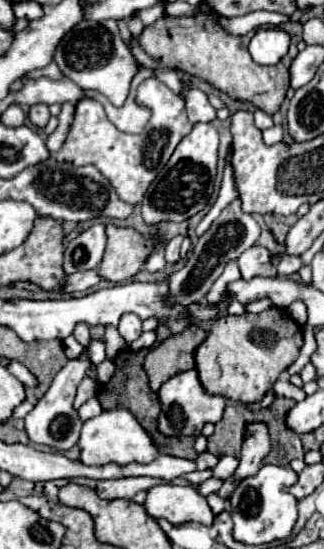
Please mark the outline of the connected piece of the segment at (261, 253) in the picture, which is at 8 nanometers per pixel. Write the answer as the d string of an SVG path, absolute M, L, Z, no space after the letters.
M251 247L247 249L239 259L237 265L241 269L241 277L245 281L253 277L277 277L277 267L273 261L273 255L265 247Z

